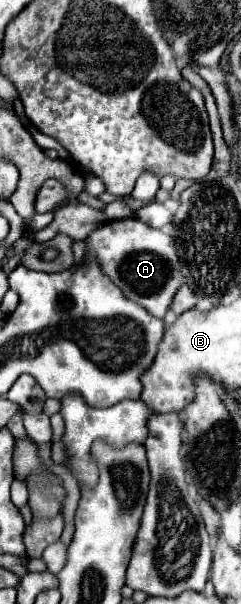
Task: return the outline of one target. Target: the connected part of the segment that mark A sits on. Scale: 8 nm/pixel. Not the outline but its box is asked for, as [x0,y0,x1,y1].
[88,218,182,318]

